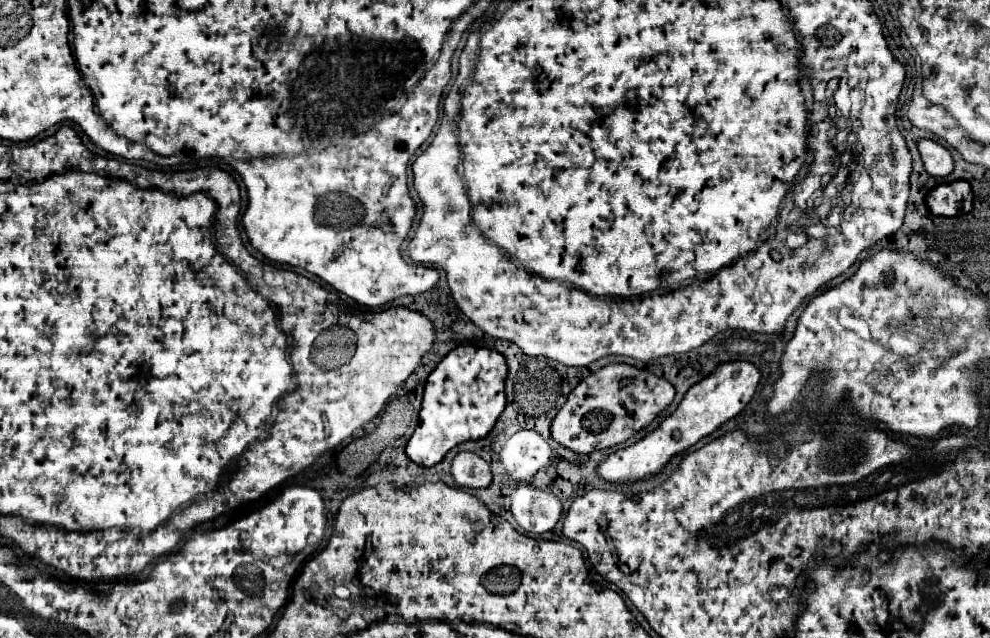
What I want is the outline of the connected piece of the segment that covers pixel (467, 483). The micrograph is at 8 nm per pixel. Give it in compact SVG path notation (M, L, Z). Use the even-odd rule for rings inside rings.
M469 451L455 455L451 473L459 487L475 487L475 489L489 487L493 481L493 473L491 473L487 461Z

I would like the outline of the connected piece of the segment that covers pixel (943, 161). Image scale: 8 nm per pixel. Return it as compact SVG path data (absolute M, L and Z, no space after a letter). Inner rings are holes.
M921 139L917 143L917 147L919 147L921 159L925 163L925 171L929 175L933 175L933 177L947 177L953 171L951 153L943 145L939 145L939 143L931 141L931 139Z

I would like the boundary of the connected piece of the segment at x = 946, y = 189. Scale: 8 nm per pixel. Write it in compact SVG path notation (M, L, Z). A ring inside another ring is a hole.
M967 181L941 183L927 195L927 207L933 215L953 217L957 213L969 213L973 209L973 193Z

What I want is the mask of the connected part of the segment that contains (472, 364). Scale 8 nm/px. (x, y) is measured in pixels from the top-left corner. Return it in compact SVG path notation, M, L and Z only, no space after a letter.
M473 345L455 347L425 383L419 429L415 429L407 443L409 459L421 467L431 467L437 465L455 445L483 439L505 409L505 377L507 365L501 353Z

